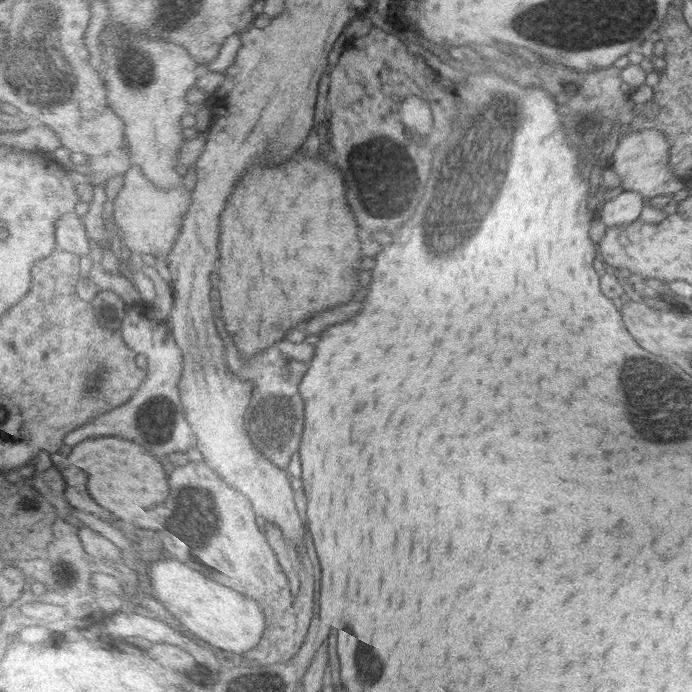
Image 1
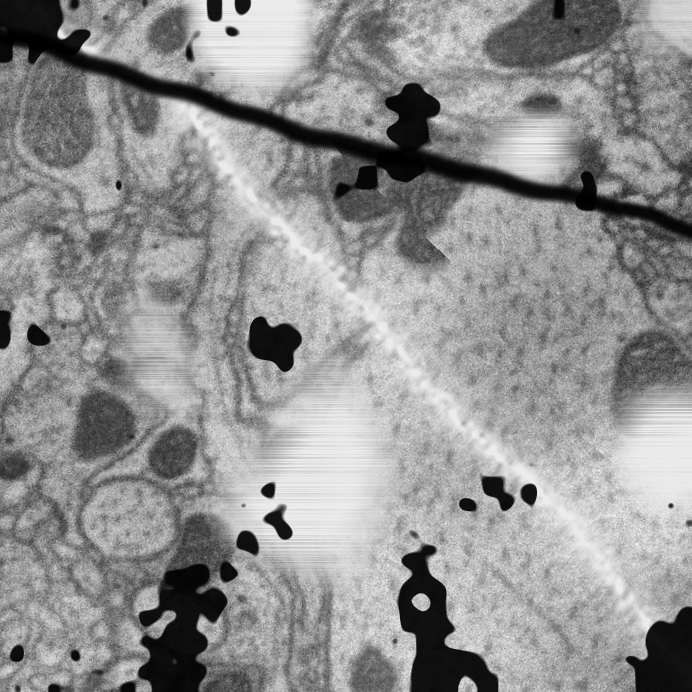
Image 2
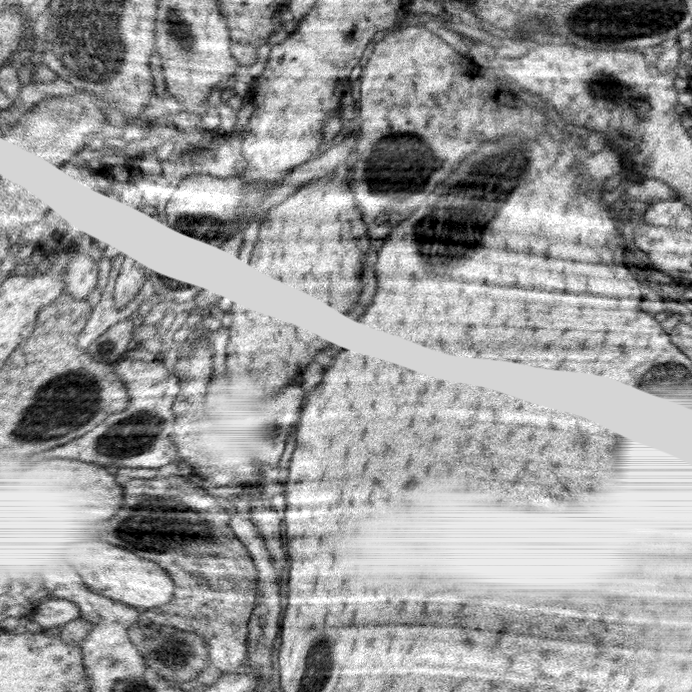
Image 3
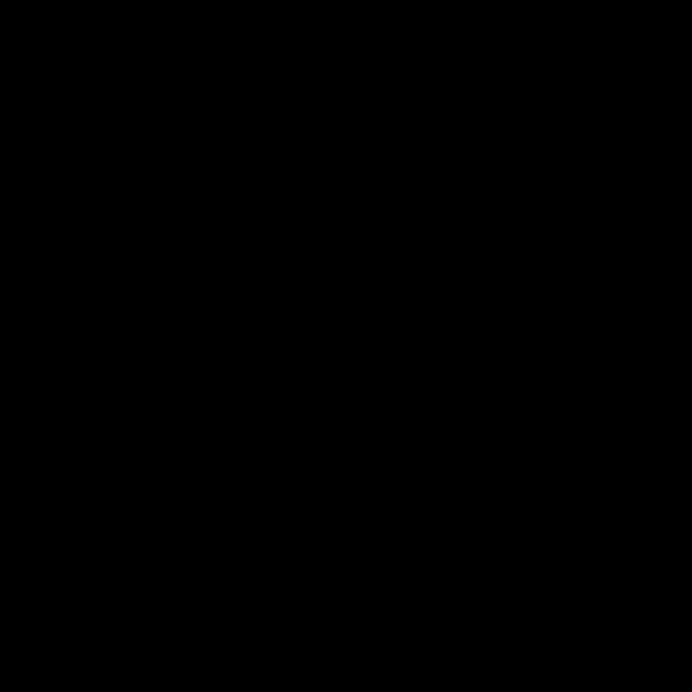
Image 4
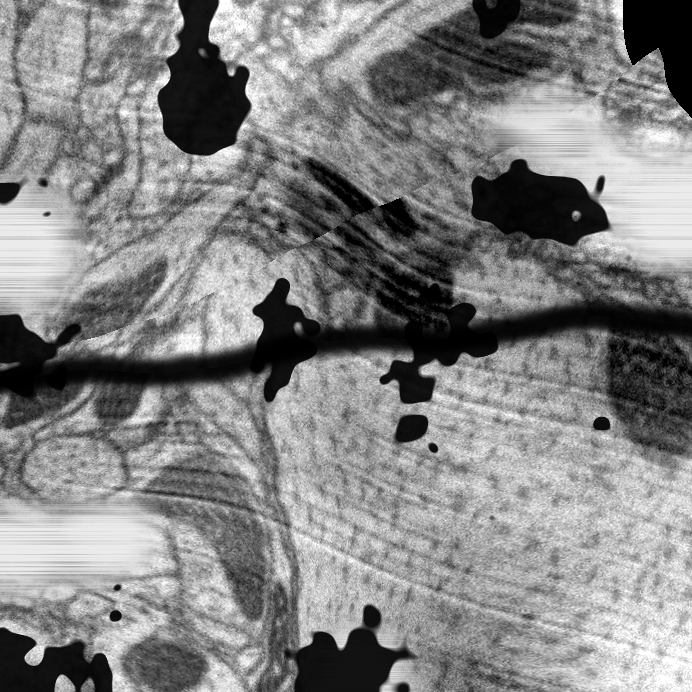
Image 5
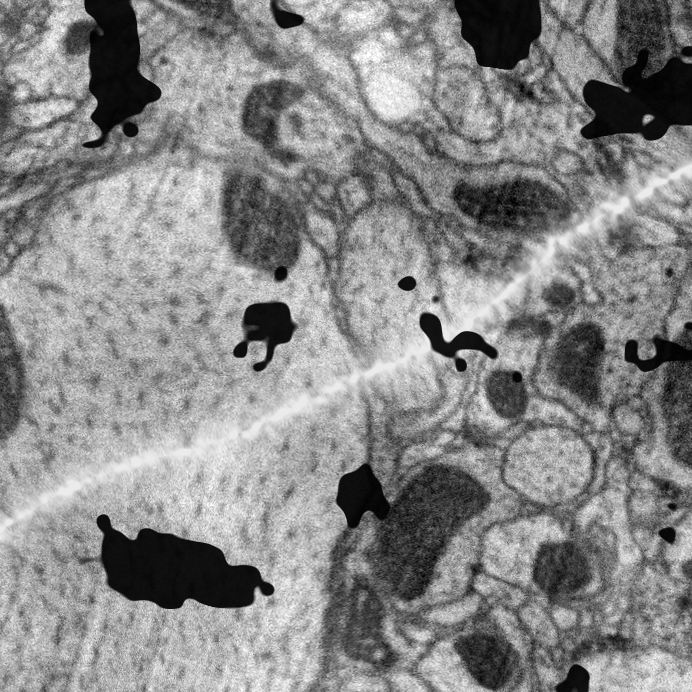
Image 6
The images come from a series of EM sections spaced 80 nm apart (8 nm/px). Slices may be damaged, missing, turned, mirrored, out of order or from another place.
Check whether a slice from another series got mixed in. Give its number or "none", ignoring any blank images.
none

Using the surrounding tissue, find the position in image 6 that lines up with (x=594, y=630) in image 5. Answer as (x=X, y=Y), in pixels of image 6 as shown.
(x=49, y=589)

